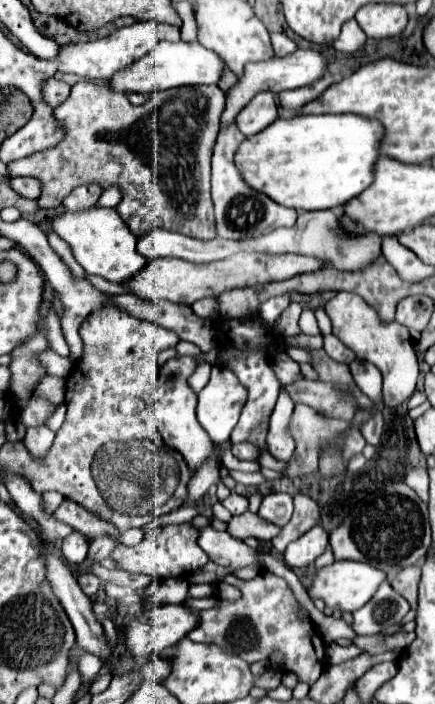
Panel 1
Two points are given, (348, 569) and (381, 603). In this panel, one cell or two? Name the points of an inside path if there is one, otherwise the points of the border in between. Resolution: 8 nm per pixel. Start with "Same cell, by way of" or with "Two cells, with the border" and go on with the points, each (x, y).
Two cells, with the border (352, 613), (359, 610), (364, 604), (367, 604), (376, 595), (379, 587), (385, 581), (389, 581)

